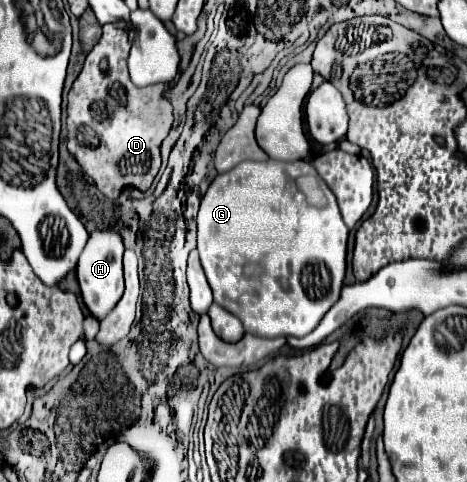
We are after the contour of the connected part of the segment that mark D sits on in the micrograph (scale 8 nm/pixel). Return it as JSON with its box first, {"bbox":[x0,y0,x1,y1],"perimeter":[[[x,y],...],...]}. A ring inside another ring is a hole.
{"bbox":[67,21,173,199],"perimeter":[[[123,21],[103,25],[97,45],[89,51],[69,91],[67,105],[67,149],[109,199],[117,199],[123,187],[137,187],[139,191],[151,187],[161,167],[161,141],[173,123],[173,107],[163,97],[165,85],[135,87],[131,83],[127,71],[129,49],[131,41]],[[101,59],[109,61],[107,73],[99,69]]]}

